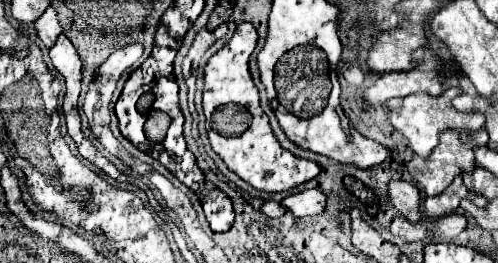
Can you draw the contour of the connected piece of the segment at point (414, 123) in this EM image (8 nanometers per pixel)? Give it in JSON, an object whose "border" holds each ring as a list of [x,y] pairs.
{"border":[[[450,87],[446,91],[442,91],[438,97],[432,97],[432,95],[426,95],[426,93],[416,93],[416,95],[410,95],[410,97],[404,97],[404,99],[390,99],[386,101],[384,109],[386,109],[386,117],[390,121],[390,125],[400,131],[412,145],[414,153],[420,155],[420,157],[428,157],[430,151],[436,147],[438,143],[438,133],[440,131],[446,131],[446,129],[458,129],[462,133],[466,131],[474,131],[474,129],[480,129],[482,123],[478,123],[480,119],[480,113],[476,111],[470,111],[470,113],[462,113],[462,111],[456,111],[452,107],[452,99],[460,93],[458,87]]]}

